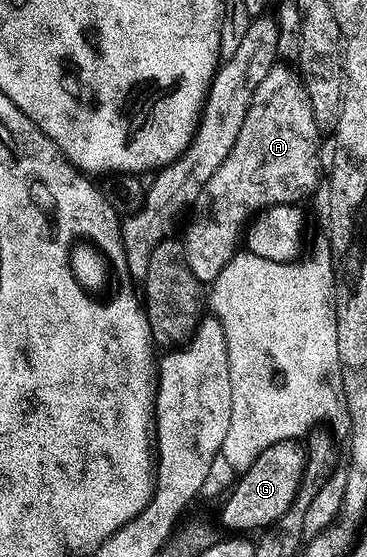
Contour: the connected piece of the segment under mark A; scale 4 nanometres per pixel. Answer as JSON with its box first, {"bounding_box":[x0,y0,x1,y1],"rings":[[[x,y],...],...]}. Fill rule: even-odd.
{"bounding_box":[210,63,321,237],"rings":[[[280,63],[273,64],[266,79],[257,83],[237,142],[210,179],[212,193],[220,197],[220,205],[216,205],[216,209],[220,209],[220,213],[216,213],[216,225],[220,225],[220,229],[228,229],[228,237],[232,237],[232,229],[236,229],[236,225],[247,226],[253,215],[269,207],[304,203],[320,185],[321,126],[316,120],[316,111],[303,76],[295,68],[292,69]]]}

